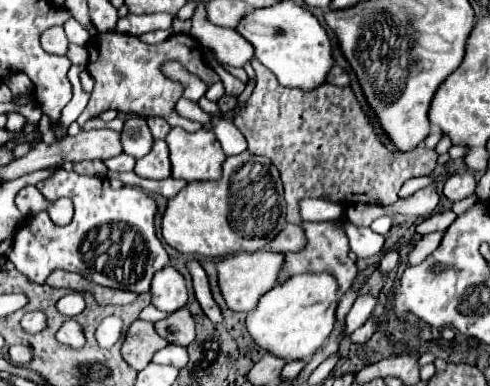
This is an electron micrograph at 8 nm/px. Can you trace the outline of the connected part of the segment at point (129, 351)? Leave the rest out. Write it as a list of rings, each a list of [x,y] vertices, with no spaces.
[[[137,320],[131,324],[131,328],[125,334],[121,356],[133,370],[143,370],[151,362],[153,354],[165,346],[167,342],[159,338],[151,322]]]

